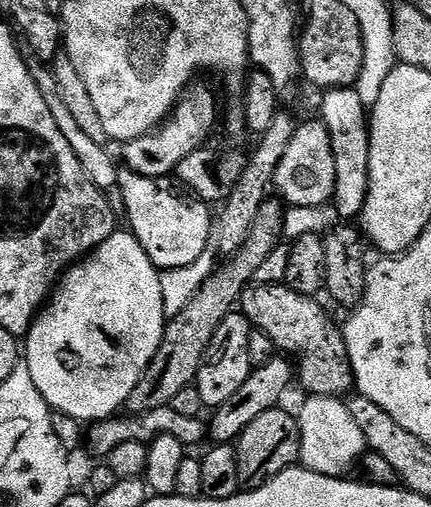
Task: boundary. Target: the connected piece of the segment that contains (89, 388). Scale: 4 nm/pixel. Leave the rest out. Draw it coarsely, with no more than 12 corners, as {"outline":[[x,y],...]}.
{"outline":[[127,229],[68,267],[26,335],[57,414],[111,418],[162,336]]}

